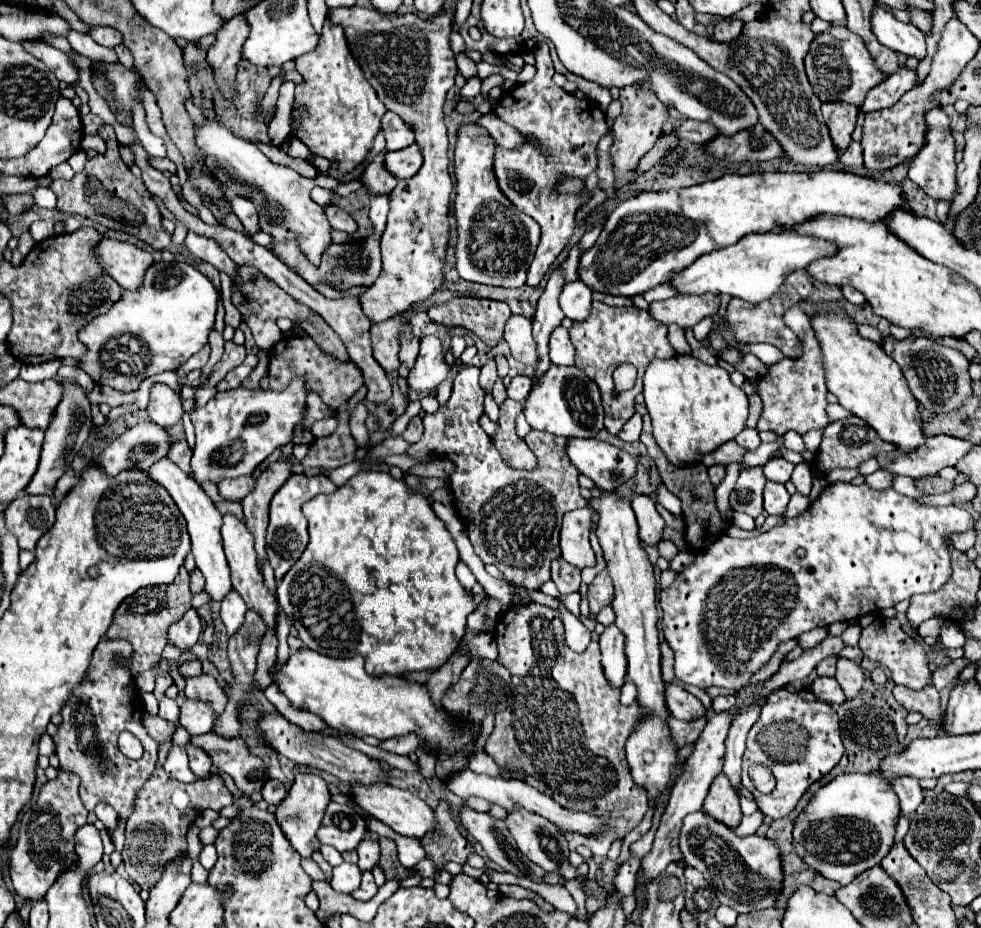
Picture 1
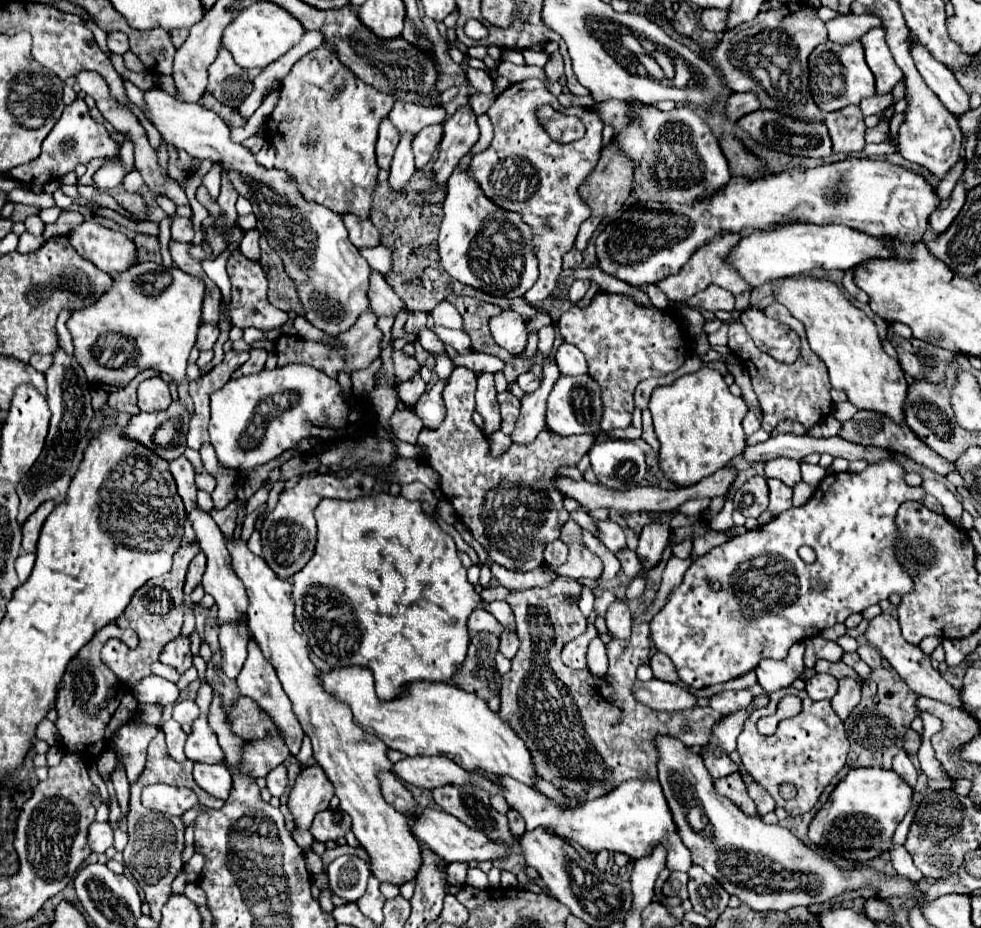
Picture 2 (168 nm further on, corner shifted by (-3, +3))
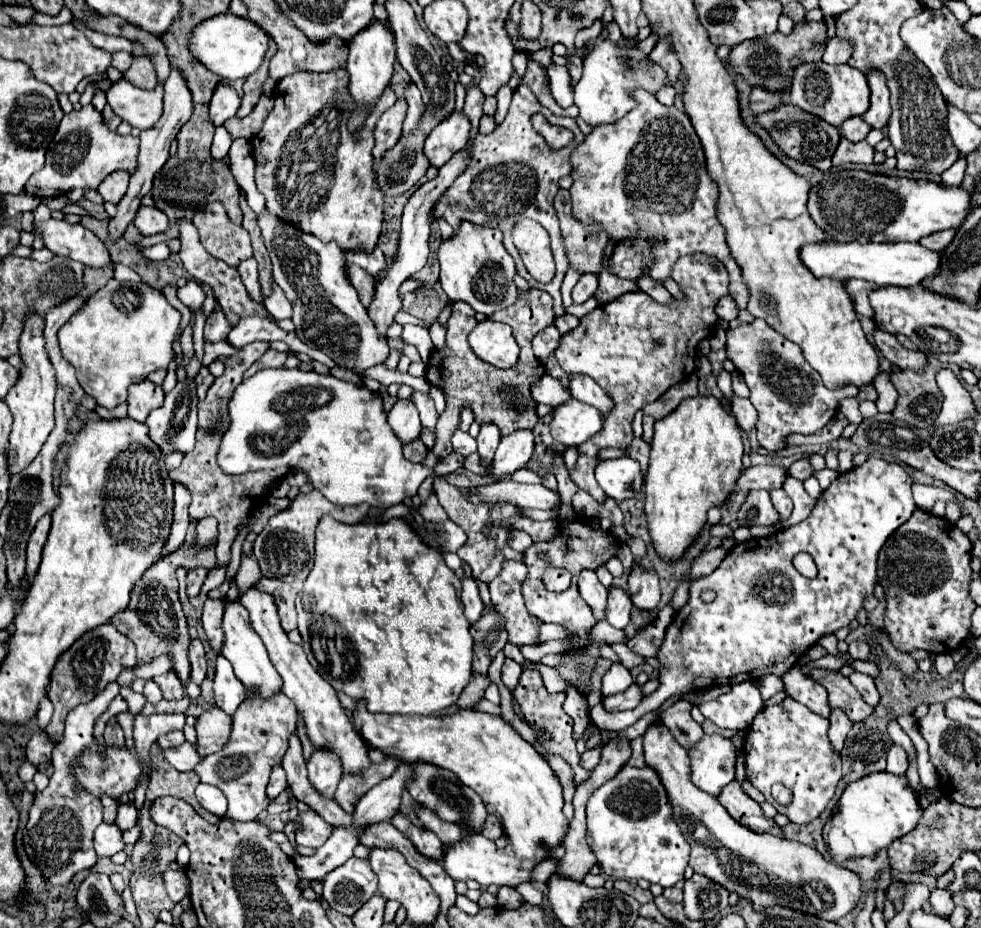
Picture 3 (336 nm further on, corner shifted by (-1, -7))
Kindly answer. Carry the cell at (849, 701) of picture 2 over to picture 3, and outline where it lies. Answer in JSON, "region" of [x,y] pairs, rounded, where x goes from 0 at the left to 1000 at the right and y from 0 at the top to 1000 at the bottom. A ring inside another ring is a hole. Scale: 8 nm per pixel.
{"region":[[[848,765],[846,769],[846,784],[844,784],[844,797],[846,797],[846,804],[852,813],[858,810],[858,804],[860,804],[860,795],[864,793],[869,784],[869,778],[864,776],[864,772],[860,772],[860,767],[854,767],[854,765]]]}

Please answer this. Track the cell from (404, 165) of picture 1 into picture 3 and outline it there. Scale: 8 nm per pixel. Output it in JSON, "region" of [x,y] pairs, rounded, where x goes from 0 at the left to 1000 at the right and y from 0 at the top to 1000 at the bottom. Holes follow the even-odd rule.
{"region":[[[463,121],[457,129],[453,129],[453,134],[446,134],[432,155],[438,177],[449,181],[461,170],[461,166],[469,164],[477,155],[479,138],[479,129],[473,121]]]}

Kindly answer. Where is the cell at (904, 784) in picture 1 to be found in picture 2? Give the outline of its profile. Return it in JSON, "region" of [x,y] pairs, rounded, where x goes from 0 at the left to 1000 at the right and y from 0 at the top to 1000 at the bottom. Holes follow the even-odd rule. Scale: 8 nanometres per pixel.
{"region":[[[917,810],[917,813],[913,813],[913,817],[911,817],[911,828],[909,828],[928,849],[932,849],[934,847],[934,841],[936,841],[936,830],[930,825],[930,821],[928,821],[928,817],[926,817],[926,813],[922,813],[922,810]]]}

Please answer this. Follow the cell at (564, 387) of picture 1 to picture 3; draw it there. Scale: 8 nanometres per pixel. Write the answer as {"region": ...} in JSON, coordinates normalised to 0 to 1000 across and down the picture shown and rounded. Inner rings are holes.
{"region":[[[581,429],[563,446],[563,470],[575,481],[591,481],[614,463],[616,450],[608,440]]]}

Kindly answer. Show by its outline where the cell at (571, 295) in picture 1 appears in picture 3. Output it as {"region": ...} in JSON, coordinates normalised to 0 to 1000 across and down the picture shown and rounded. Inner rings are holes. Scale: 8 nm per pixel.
{"region":[[[595,295],[595,297],[591,297],[589,306],[583,313],[585,325],[587,328],[595,328],[599,321],[606,319],[608,310],[610,310],[610,297],[608,295]]]}

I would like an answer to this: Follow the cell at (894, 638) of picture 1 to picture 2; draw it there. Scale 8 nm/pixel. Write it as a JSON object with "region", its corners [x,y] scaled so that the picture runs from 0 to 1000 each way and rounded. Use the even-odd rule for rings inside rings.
{"region":[[[899,659],[897,664],[893,664],[891,668],[887,668],[887,675],[885,679],[881,681],[883,685],[883,692],[885,696],[891,696],[897,700],[897,705],[909,716],[909,720],[915,724],[915,728],[938,750],[948,750],[952,754],[958,754],[958,756],[964,756],[964,759],[972,759],[972,761],[979,761],[979,748],[960,731],[958,724],[954,724],[948,716],[948,707],[942,705],[938,700],[938,696],[932,696],[928,692],[924,692],[917,683],[917,672],[911,664]]]}

